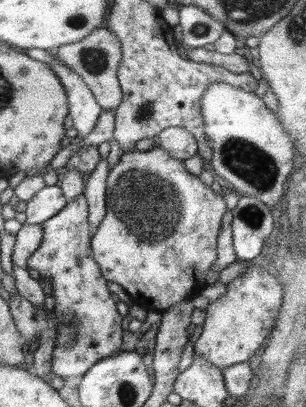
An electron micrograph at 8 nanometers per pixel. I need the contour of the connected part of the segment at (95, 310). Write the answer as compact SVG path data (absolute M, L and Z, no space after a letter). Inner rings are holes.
M84 194L67 202L54 217L40 224L44 237L28 260L28 268L37 270L43 278L52 280L54 310L55 315L61 318L61 326L57 332L57 345L51 367L53 373L63 379L83 377L99 360L113 357L122 348L122 317L115 304L116 297L107 287L107 281L92 257L88 214ZM71 321L77 324L67 326Z

